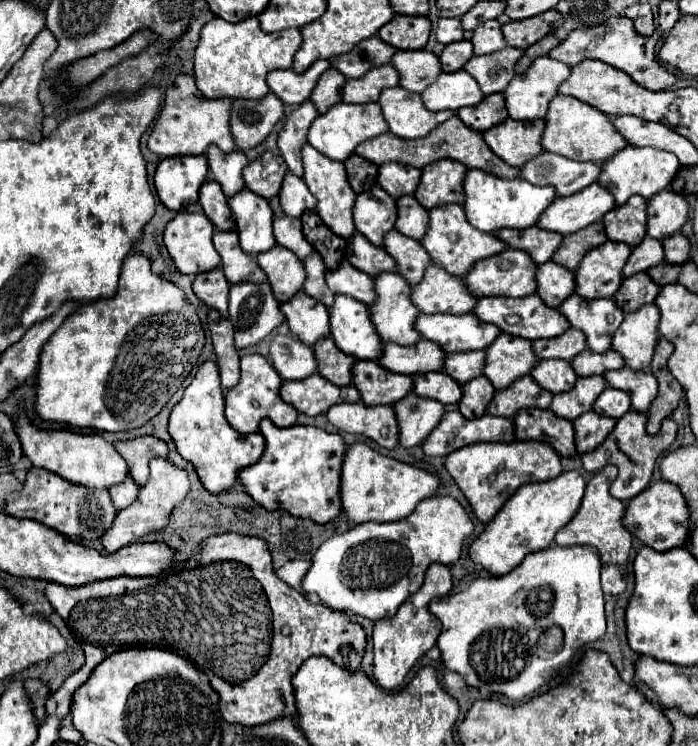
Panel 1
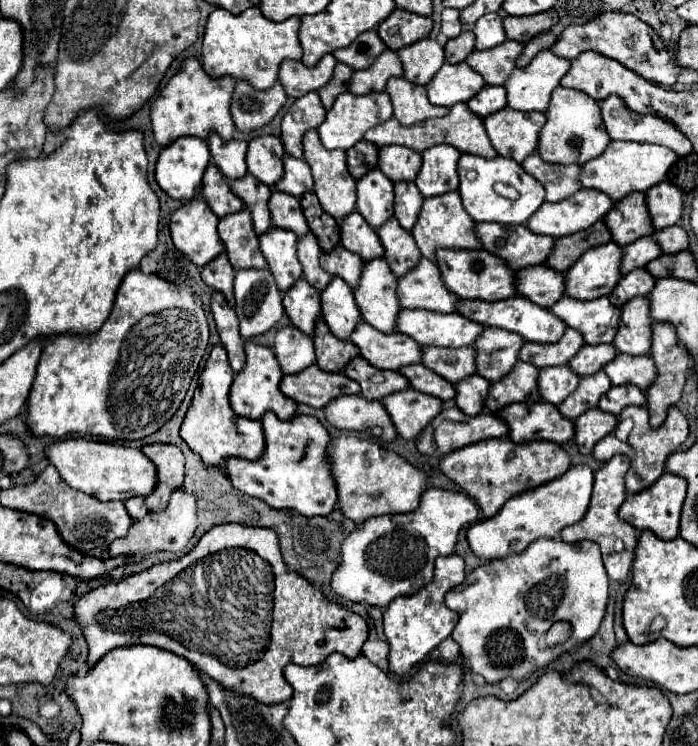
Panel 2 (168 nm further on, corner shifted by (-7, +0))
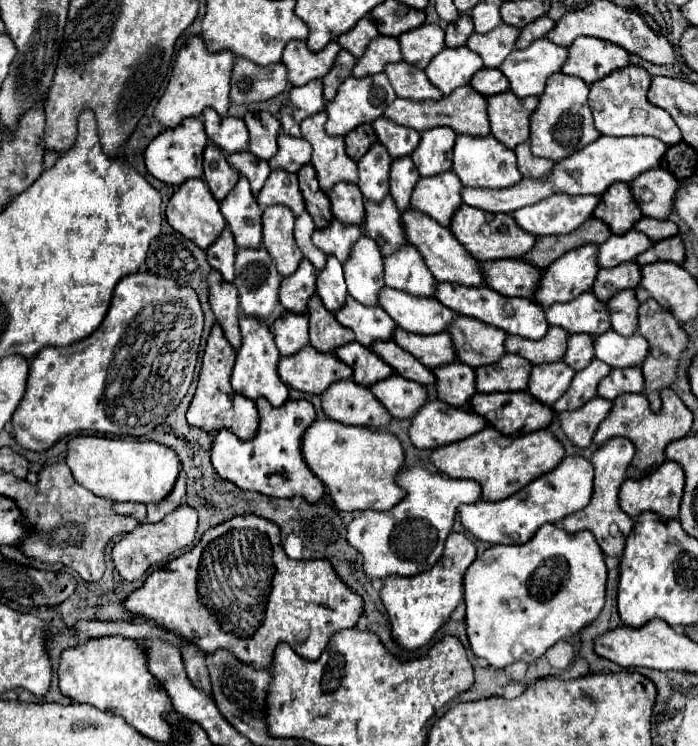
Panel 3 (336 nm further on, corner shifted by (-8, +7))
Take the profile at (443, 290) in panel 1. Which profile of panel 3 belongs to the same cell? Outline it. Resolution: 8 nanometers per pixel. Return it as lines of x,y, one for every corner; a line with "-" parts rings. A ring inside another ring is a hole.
412,244
384,258
384,282
394,290
402,290
412,296
432,298
436,292
432,272
428,272
422,254

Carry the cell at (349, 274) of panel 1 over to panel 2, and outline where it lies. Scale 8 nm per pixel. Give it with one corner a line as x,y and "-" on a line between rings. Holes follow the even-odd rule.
339,245
339,247
335,247
335,251
321,253
319,261
321,261
321,267
329,275
339,275
349,287
357,287
359,277
361,277
361,265
363,265
359,255
347,251
343,245

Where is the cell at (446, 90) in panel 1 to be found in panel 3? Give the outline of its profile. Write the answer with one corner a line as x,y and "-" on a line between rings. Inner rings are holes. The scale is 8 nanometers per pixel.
460,46
458,50
444,48
426,66
426,76
436,88
440,88
444,96
448,96
452,90
460,86
468,86
472,76
482,68
484,64
480,56
476,56
470,48
466,46

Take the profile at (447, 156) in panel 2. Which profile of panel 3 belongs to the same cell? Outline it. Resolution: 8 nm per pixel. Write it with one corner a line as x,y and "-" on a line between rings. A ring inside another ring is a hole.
432,128
422,134
422,140
412,152
420,176
438,176
452,170
452,148
456,134
450,128

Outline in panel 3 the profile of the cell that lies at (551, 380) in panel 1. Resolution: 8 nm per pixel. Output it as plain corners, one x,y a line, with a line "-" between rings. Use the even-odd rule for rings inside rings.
562,360
552,364
538,364
532,368
528,392
542,404
552,406
568,390
572,378
574,370

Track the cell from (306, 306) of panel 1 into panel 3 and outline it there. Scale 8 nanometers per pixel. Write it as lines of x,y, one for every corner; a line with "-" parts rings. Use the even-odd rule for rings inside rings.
302,260
298,270
282,280
280,302
294,314
306,314
308,300
316,294
316,268
310,260

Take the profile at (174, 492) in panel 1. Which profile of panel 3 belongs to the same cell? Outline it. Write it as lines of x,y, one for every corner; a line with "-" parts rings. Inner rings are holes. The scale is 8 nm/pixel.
180,504
180,508
176,508
172,514
168,514
164,520
160,520
156,524
142,522
130,534
126,534
120,542
116,542
112,546
112,560
114,560
116,570
120,572
120,576
124,580
144,578
144,574
148,572
150,566
162,562
166,556
170,556
170,554
174,554
178,550
188,548
194,542
196,526
198,526
196,508
192,508
188,504

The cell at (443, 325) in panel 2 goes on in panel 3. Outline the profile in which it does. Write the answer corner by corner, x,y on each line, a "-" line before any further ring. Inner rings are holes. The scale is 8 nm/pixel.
388,286
380,292
380,306
402,330
414,334
446,332
456,318
456,312
444,308
436,298
416,298

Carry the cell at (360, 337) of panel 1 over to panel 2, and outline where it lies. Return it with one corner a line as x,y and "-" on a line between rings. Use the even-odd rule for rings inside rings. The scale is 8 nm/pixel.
333,277
329,281
329,287
321,291
321,315
331,333
339,339
349,339
349,335
357,327
361,313
355,307
353,289
347,287
343,279

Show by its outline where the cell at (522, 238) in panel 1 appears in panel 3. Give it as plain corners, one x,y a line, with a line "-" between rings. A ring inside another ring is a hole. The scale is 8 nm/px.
460,206
460,212
456,218
452,218
452,228
454,236
458,238
458,242
480,262
490,262
490,260
502,260
502,258
522,258
534,244
536,244
536,236
530,232
524,232
512,214
490,214
486,210
480,208
472,208
472,206
-
482,224
490,224
492,234
484,236
480,232

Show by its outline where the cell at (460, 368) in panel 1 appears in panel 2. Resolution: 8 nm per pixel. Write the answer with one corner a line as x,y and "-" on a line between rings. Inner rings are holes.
423,347
421,365
449,383
457,383
475,373
475,351
471,347

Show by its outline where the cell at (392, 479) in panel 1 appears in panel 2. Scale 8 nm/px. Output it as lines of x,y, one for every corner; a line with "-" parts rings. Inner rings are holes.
341,435
329,441
327,457
333,481
337,485
337,503
347,519
363,523
369,517
387,513
409,513
419,507
419,497
427,487
427,477
395,451
383,449
377,443
353,435

